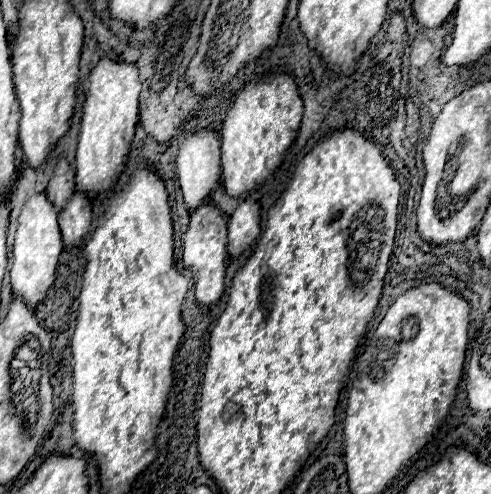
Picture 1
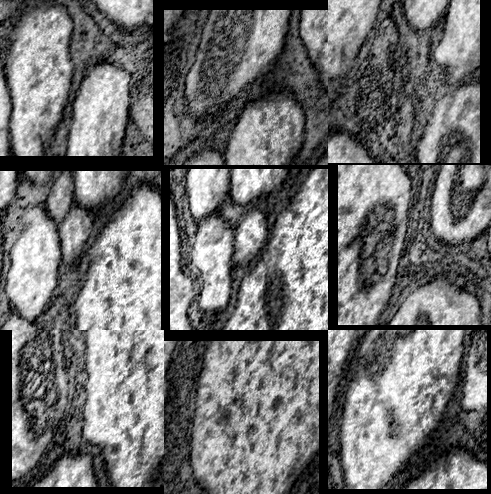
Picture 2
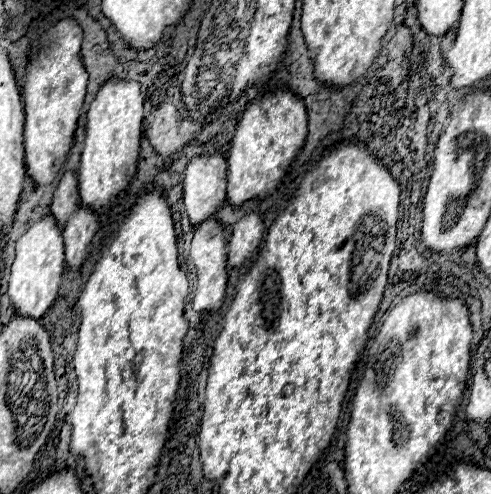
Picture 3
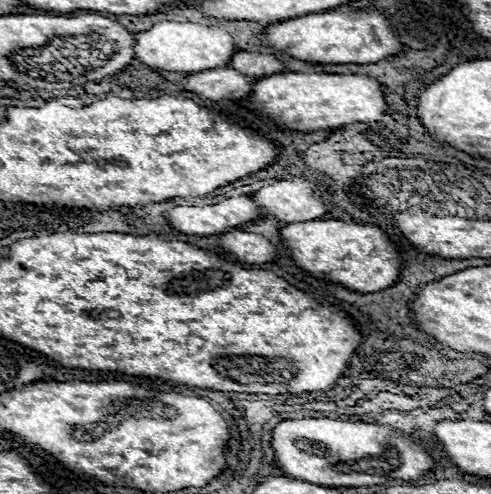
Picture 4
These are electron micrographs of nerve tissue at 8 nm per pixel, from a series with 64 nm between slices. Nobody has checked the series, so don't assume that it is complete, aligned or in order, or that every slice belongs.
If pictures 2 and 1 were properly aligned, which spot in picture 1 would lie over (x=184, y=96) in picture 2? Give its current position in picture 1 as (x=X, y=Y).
(x=184, y=87)

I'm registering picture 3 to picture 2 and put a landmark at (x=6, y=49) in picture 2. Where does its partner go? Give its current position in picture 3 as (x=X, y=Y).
(x=18, y=58)

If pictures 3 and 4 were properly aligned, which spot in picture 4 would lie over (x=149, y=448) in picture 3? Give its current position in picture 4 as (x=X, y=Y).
(x=31, y=185)

